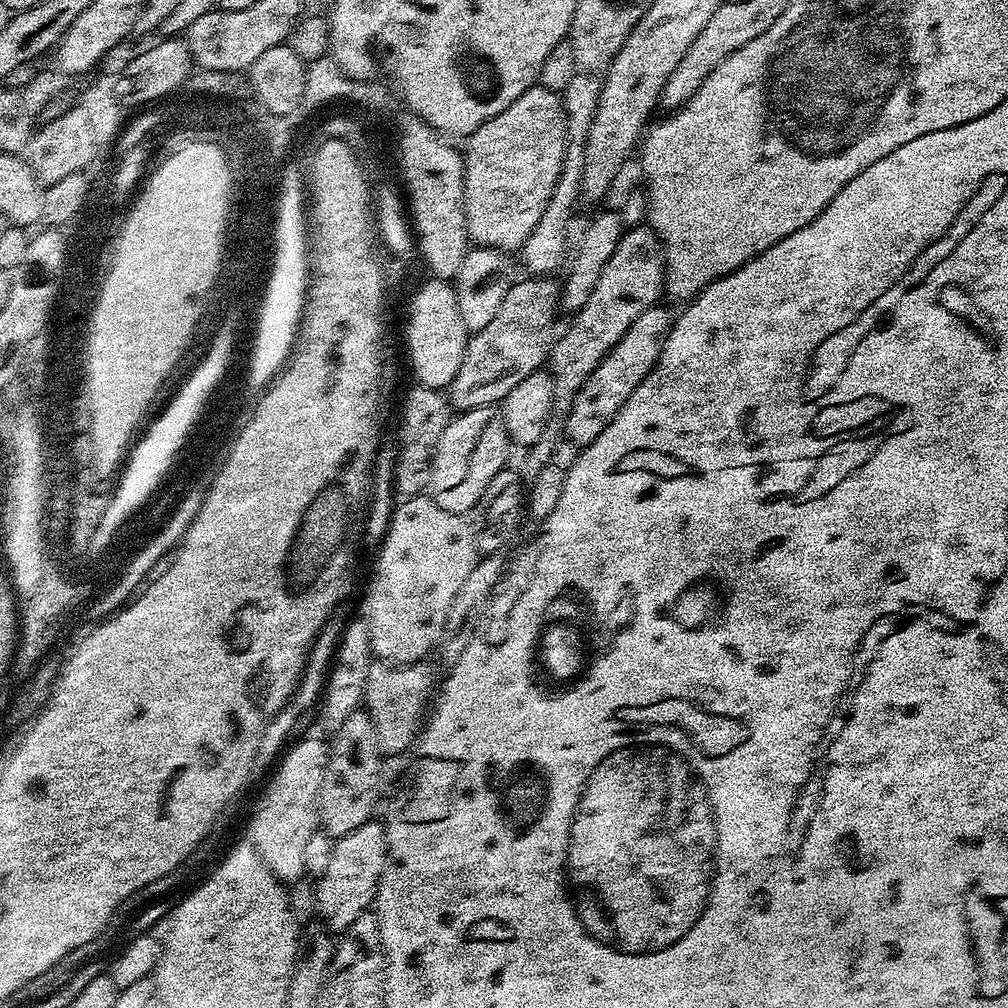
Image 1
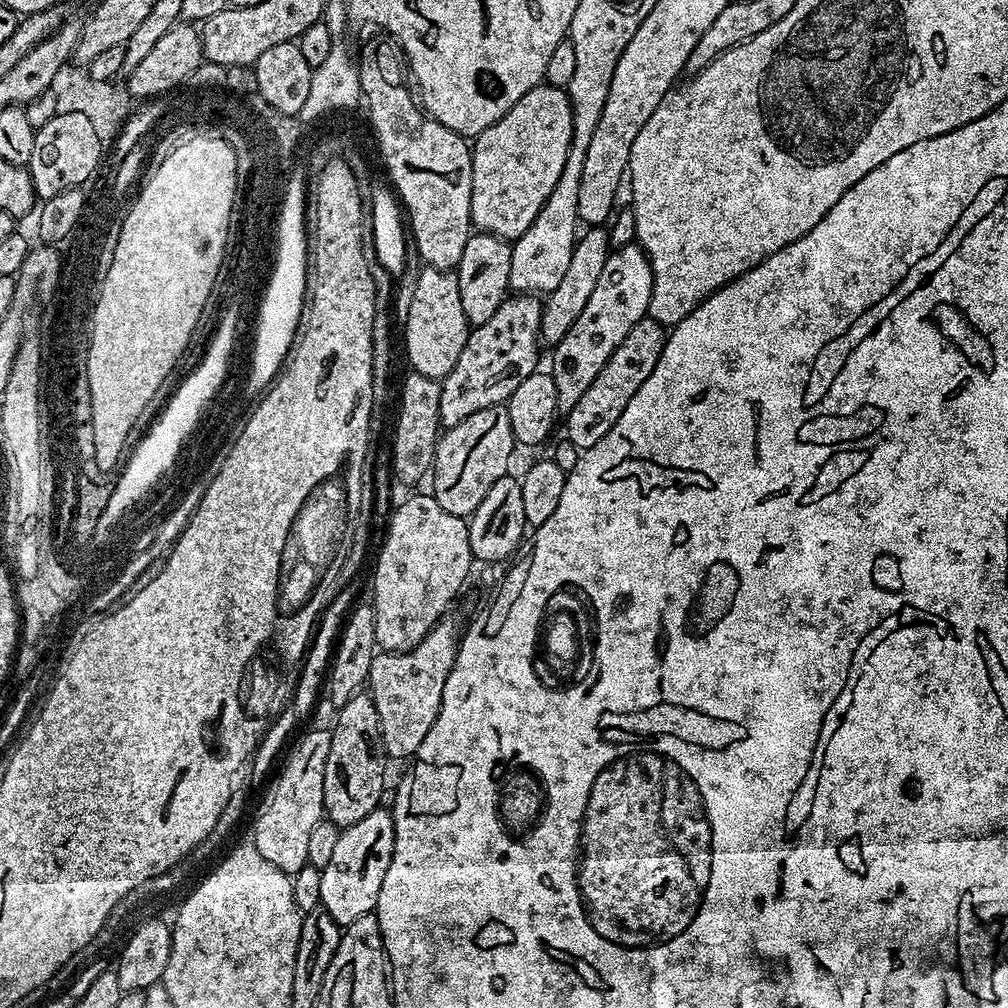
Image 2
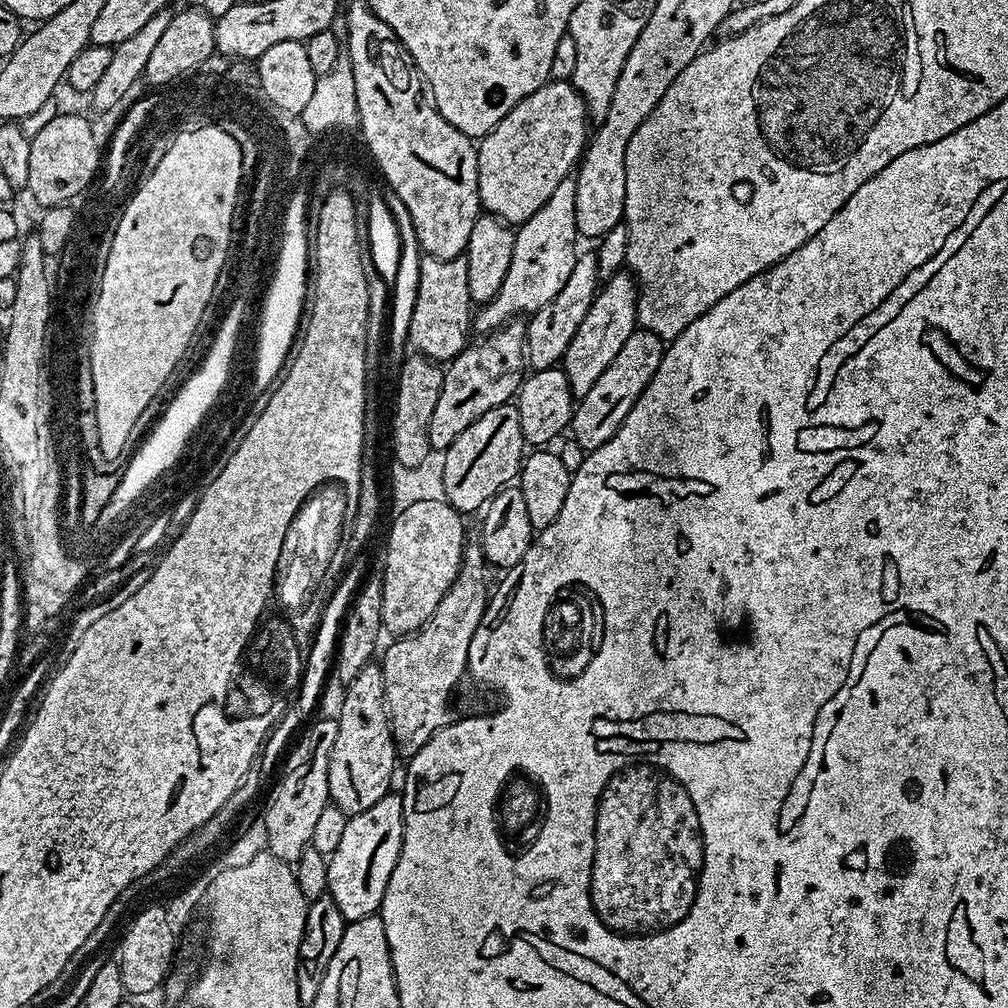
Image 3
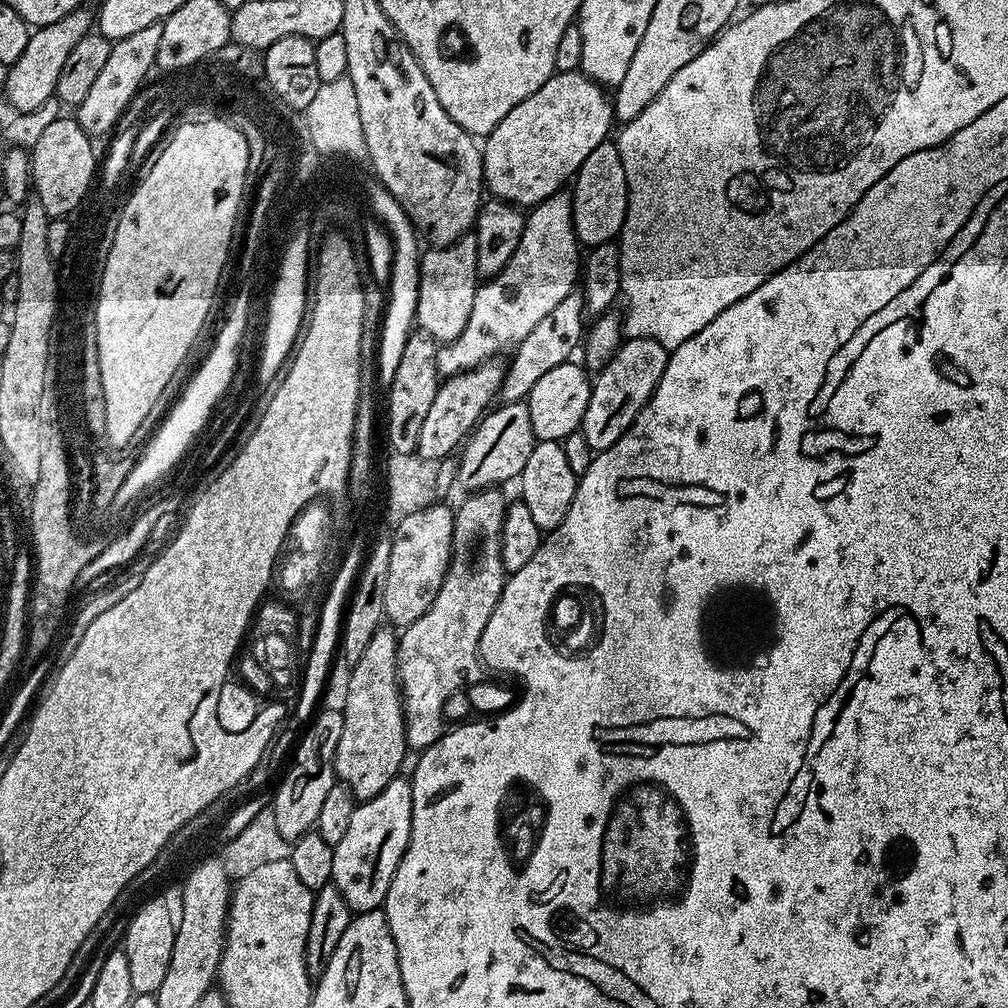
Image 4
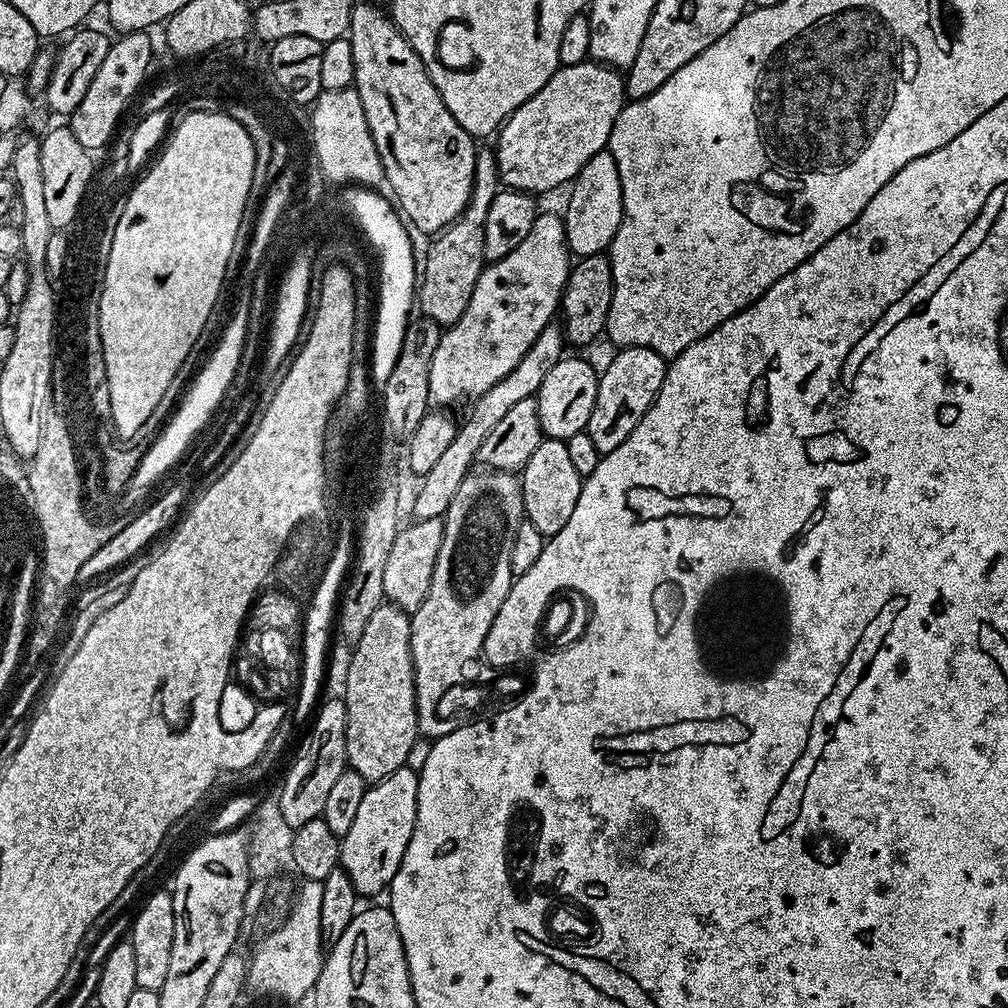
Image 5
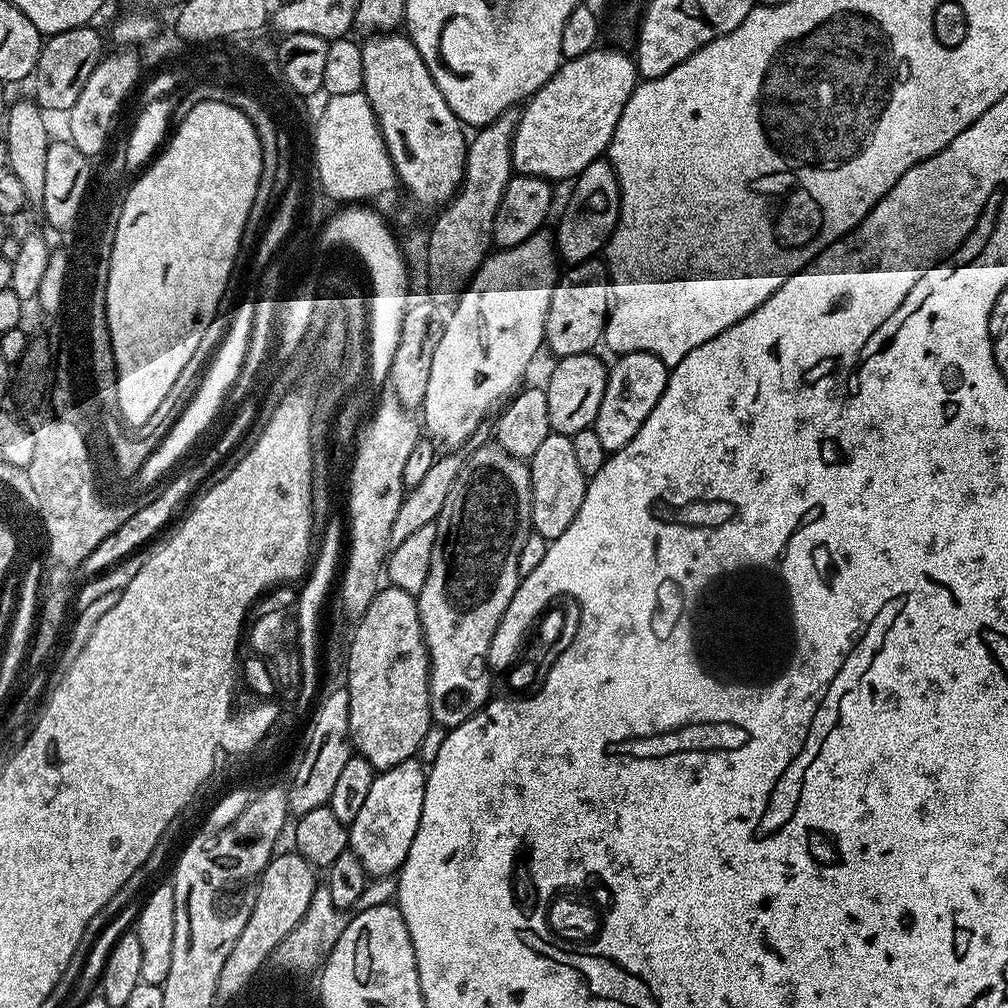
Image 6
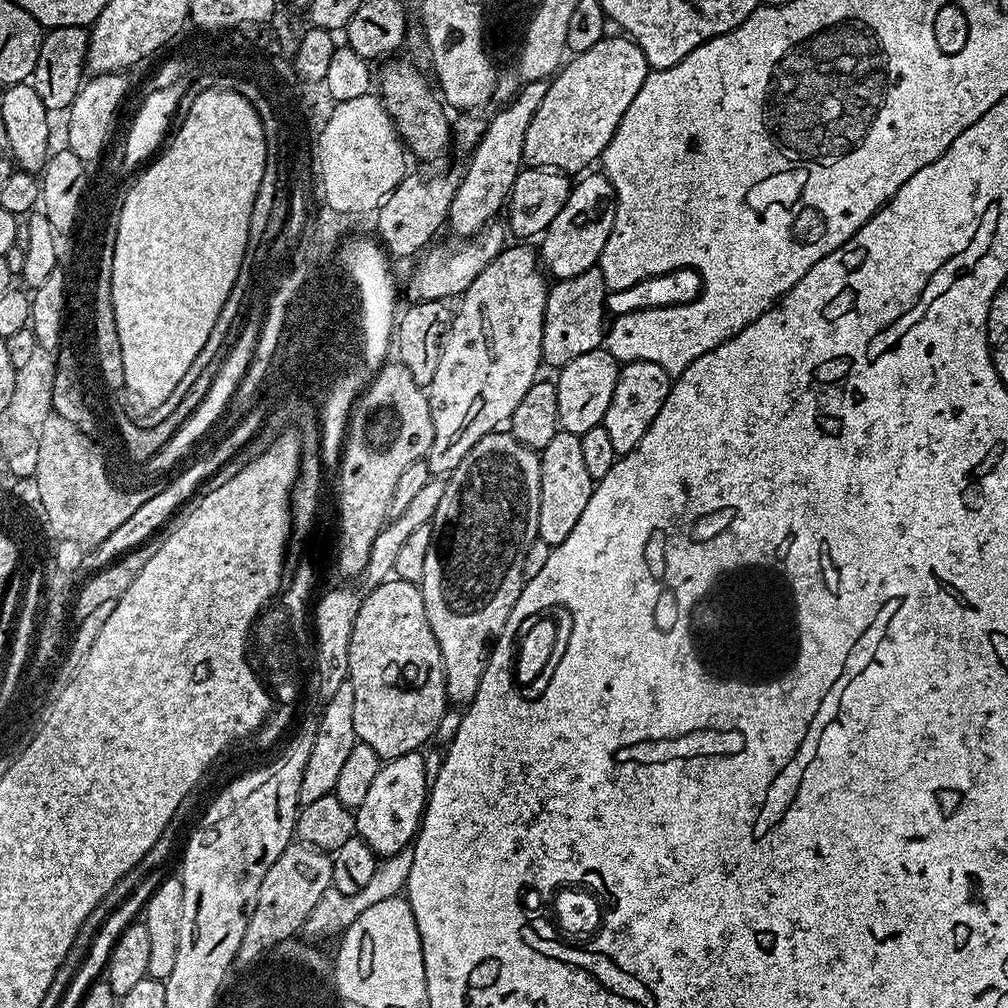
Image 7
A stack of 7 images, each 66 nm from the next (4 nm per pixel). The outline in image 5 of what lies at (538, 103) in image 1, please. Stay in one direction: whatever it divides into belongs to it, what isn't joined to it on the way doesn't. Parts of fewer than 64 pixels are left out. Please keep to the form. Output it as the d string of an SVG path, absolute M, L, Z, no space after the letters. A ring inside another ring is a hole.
M589 58L581 64L565 64L557 68L555 74L518 110L508 115L500 125L495 137L494 151L500 183L504 188L513 188L519 192L552 192L555 188L571 185L577 174L594 158L594 154L605 151L608 147L610 130L616 125L618 114L626 103L626 80L617 69L606 64L597 64Z

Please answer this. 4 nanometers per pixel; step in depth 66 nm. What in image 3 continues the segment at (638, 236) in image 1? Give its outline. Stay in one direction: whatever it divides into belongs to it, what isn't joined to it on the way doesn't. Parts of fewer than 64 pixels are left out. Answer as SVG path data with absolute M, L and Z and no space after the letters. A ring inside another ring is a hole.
M621 270L605 279L601 288L597 291L590 310L578 326L577 333L570 340L566 348L566 354L560 363L560 367L567 374L567 382L571 387L575 399L581 400L590 392L600 374L610 362L614 360L619 350L626 344L630 334L637 328L637 302L639 300L639 287L631 273Z

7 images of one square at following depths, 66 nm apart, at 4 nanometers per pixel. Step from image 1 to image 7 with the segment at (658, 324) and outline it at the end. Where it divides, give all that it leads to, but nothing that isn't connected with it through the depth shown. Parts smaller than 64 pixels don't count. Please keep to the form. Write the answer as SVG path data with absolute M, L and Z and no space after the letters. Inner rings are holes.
M635 360L621 367L618 382L614 386L614 398L610 398L610 406L606 406L606 414L602 427L610 434L610 442L614 445L617 457L625 456L638 442L642 442L642 434L650 430L650 422L662 410L662 402L666 402L666 394L672 389L673 377L668 375L658 362L642 362Z

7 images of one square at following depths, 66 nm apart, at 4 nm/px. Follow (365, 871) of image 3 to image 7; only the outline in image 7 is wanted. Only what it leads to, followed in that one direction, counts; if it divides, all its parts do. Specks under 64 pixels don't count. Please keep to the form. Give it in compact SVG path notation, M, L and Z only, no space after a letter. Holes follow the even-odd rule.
M417 750L410 754L402 754L393 760L383 761L362 806L354 810L355 835L365 840L377 857L398 854L416 839L430 787L430 768L428 772L424 754L423 751Z

